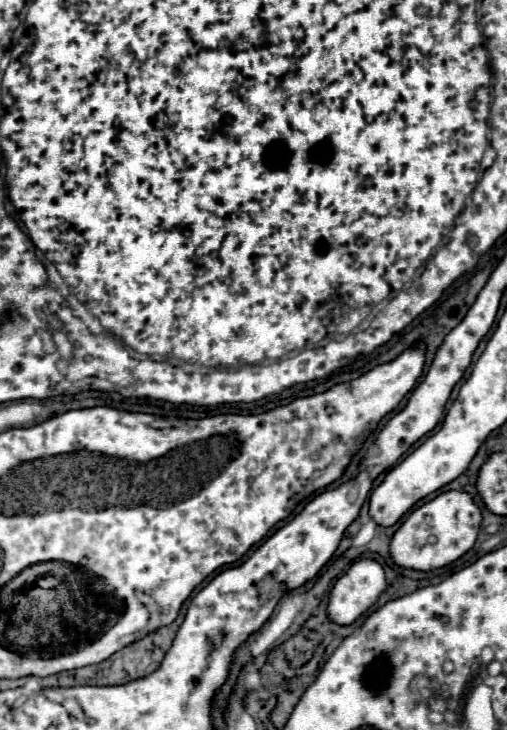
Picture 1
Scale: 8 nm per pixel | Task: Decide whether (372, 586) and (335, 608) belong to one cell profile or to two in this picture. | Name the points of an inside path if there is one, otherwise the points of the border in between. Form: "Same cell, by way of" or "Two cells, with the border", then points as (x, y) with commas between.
Same cell, by way of (350, 599)

